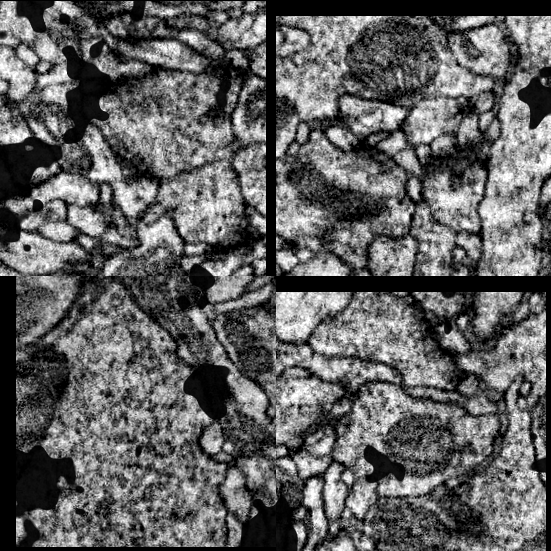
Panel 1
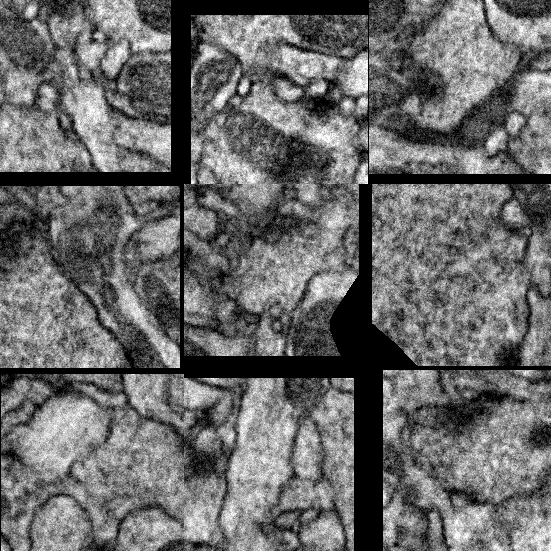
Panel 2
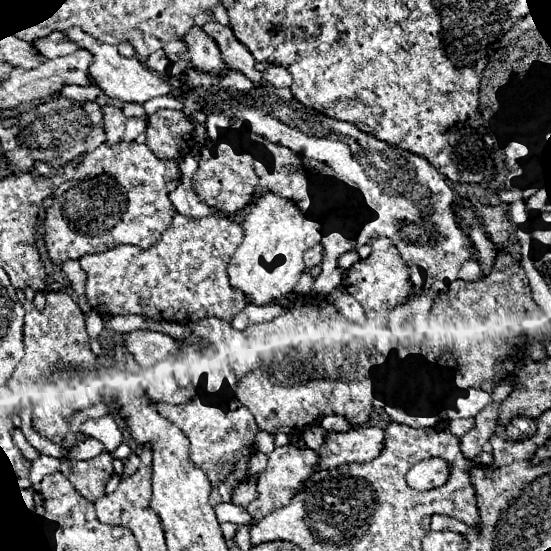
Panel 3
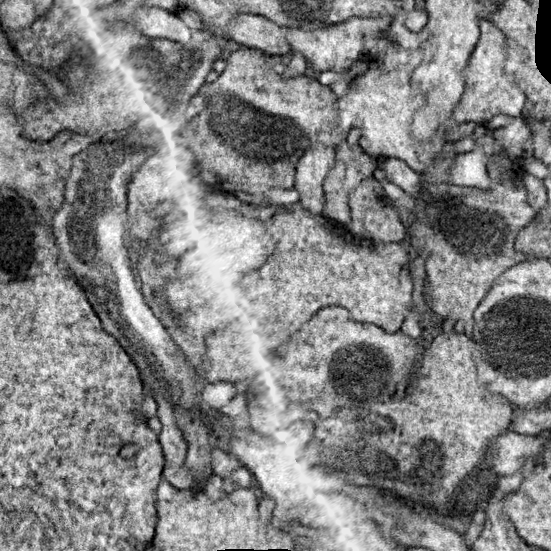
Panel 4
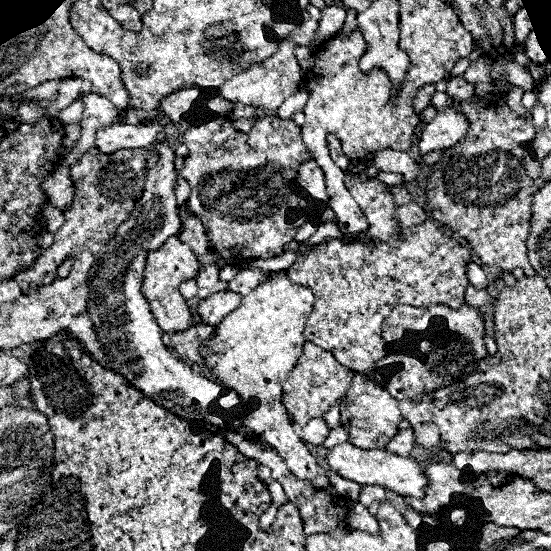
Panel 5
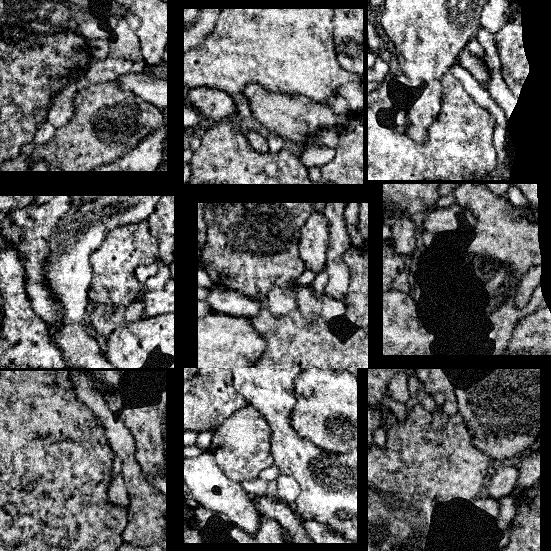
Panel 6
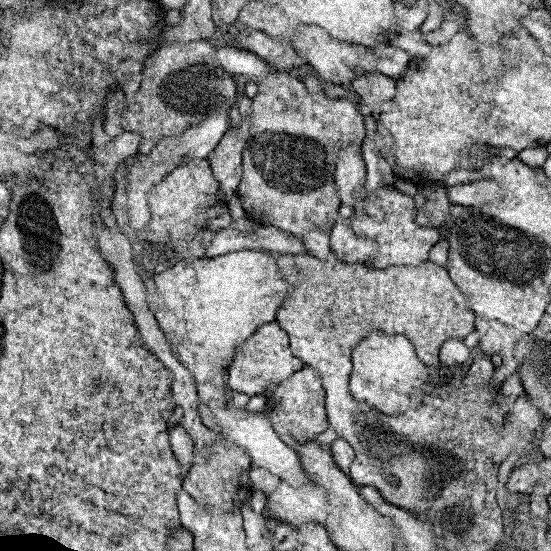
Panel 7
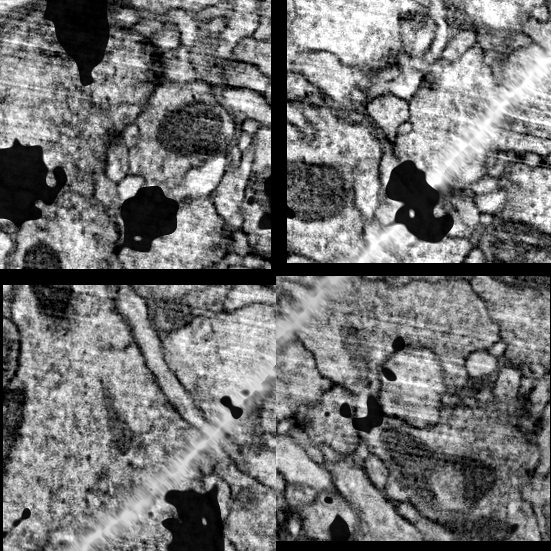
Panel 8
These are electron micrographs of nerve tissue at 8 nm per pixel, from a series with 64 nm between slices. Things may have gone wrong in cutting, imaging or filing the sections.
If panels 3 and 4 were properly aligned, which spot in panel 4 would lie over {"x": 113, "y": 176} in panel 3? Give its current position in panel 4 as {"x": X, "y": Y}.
{"x": 328, "y": 386}

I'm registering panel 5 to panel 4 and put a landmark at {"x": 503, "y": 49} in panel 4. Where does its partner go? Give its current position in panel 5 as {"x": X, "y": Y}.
{"x": 426, "y": 3}

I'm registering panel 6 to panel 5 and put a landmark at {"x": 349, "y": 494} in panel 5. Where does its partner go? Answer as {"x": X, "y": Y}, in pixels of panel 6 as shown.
{"x": 191, "y": 511}

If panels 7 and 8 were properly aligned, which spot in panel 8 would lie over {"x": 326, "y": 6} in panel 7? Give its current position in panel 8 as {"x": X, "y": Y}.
{"x": 335, "y": 32}

